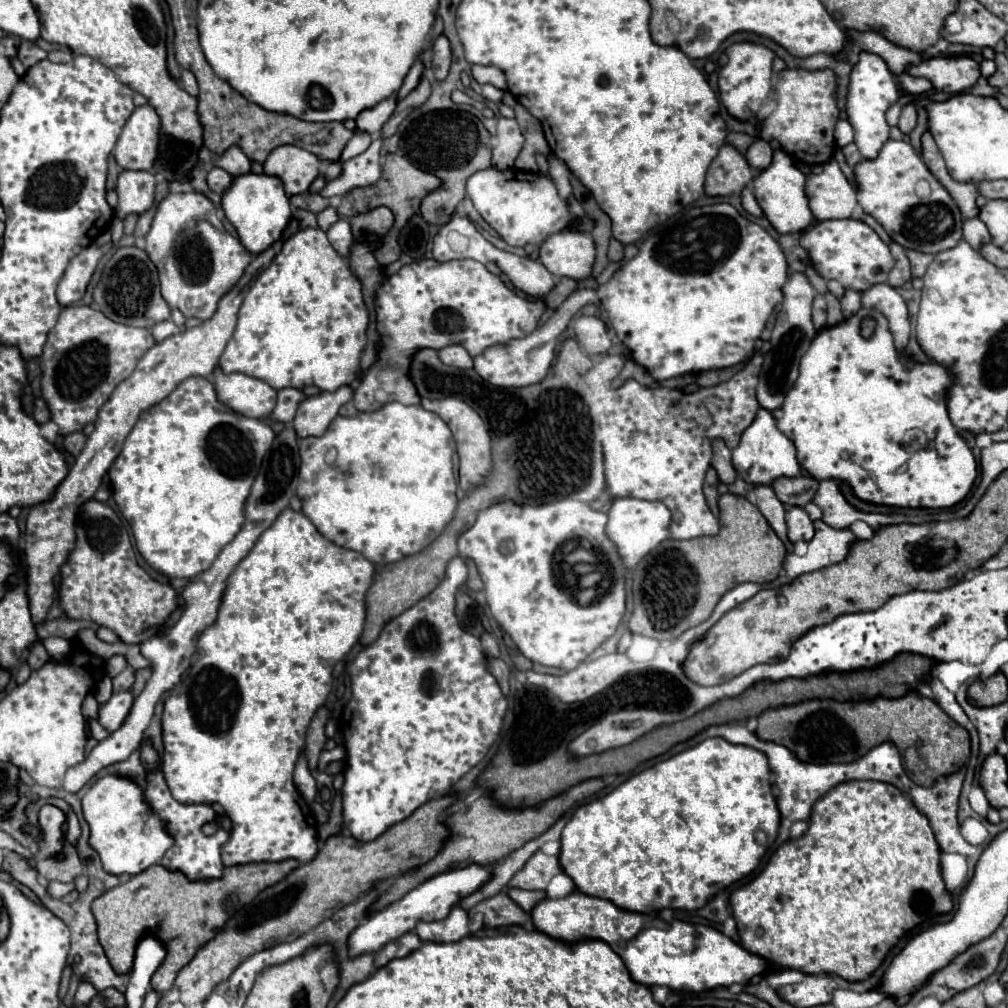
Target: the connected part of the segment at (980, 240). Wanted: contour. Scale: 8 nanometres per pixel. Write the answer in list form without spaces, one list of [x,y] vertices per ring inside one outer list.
[[[970,218],[964,222],[964,240],[974,248],[974,250],[980,250],[984,244],[990,242],[990,234],[984,226],[982,220],[978,218]]]

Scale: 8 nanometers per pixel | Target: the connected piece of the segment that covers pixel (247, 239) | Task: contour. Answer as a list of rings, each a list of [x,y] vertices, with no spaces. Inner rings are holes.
[[[240,174],[232,180],[232,184],[222,194],[222,210],[226,218],[234,224],[242,244],[252,252],[258,254],[266,250],[272,242],[276,242],[286,228],[288,220],[292,218],[290,202],[284,194],[284,186],[280,178],[268,174]]]

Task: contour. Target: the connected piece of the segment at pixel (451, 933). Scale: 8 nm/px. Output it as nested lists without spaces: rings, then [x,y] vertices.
[[[454,906],[448,918],[440,922],[422,922],[416,926],[416,934],[420,936],[422,942],[434,940],[434,942],[454,942],[460,940],[468,934],[468,914],[460,908]]]

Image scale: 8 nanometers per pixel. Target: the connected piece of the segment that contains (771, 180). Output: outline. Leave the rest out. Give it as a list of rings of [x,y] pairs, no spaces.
[[[784,150],[774,152],[774,162],[770,168],[758,172],[754,178],[754,196],[764,210],[764,216],[770,220],[770,224],[776,228],[780,234],[792,234],[792,232],[802,232],[806,230],[814,216],[808,206],[808,196],[806,196],[806,174],[802,174],[794,164],[792,158]]]

